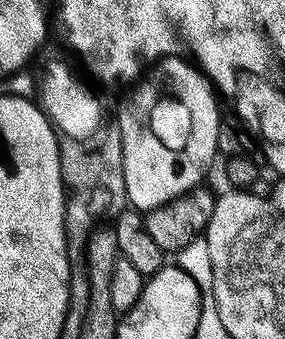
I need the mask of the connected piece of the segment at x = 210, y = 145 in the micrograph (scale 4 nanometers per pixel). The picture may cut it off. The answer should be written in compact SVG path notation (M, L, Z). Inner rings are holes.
M175 56L159 62L151 70L153 73L149 72L135 86L136 94L120 109L118 130L124 152L126 191L129 206L136 211L157 209L194 189L201 188L205 184L204 176L207 175L208 168L215 163L216 157L218 158L222 130L220 105L216 102L217 90L191 60L180 60L184 59Z

